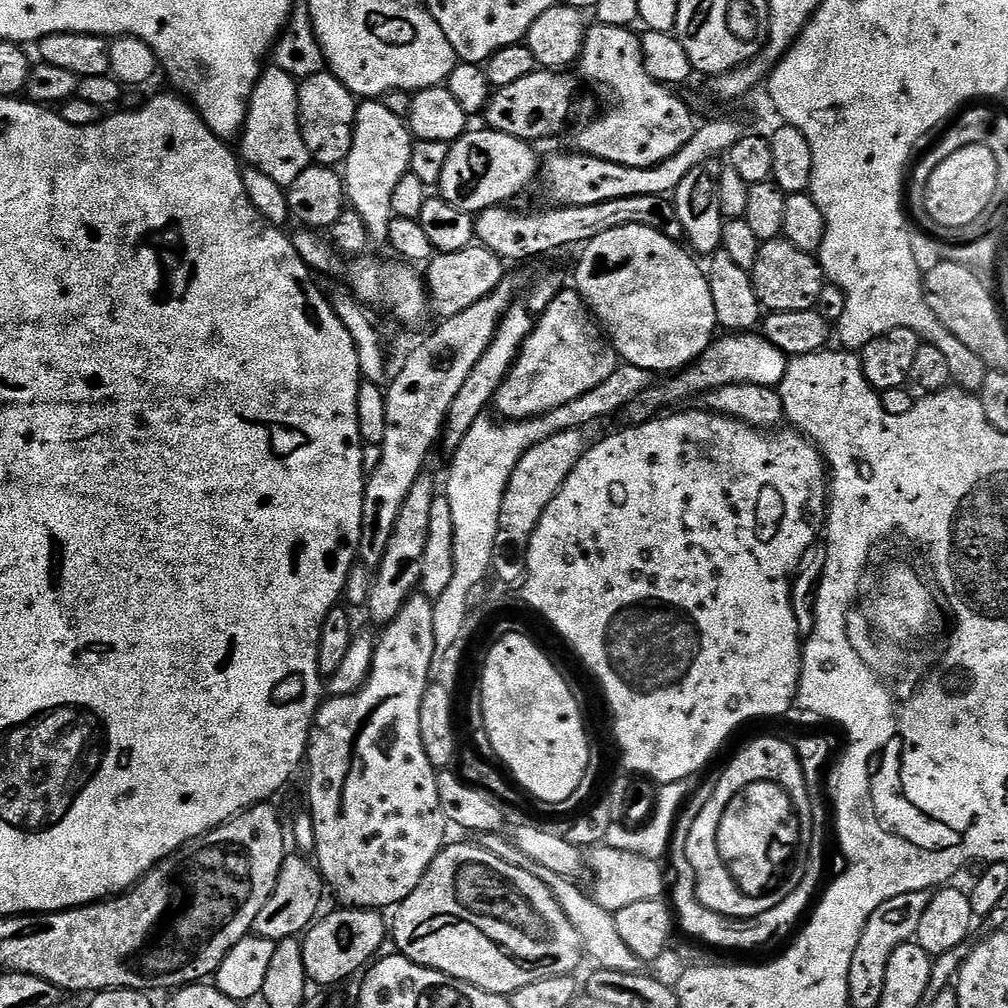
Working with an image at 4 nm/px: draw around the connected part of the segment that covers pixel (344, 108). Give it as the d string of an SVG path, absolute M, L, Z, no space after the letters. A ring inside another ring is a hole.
M327 70L305 78L299 85L300 129L306 148L313 161L328 167L337 167L349 153L358 105L357 97Z

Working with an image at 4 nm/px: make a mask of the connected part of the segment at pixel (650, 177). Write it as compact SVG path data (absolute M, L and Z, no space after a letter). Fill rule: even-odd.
M682 153L666 158L653 168L635 168L634 166L618 166L614 162L606 162L602 158L571 154L572 156L556 156L545 163L542 176L552 183L552 196L557 205L586 206L601 204L618 198L634 198L635 196L668 196L675 193L678 186L686 179L686 165Z

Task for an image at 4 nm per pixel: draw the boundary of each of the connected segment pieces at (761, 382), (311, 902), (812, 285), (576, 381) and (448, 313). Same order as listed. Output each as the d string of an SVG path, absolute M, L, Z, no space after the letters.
M756 332L731 333L731 334L721 335L720 337L717 337L716 339L714 339L712 341L711 346L709 346L709 348L706 349L705 352L703 352L703 354L701 354L701 356L699 357L697 362L691 364L690 366L688 366L684 370L679 371L676 375L669 377L667 379L667 380L669 380L668 384L663 386L661 392L656 392L657 390L649 390L649 391L645 392L644 395L641 396L639 400L632 400L631 402L629 402L626 405L626 413L628 412L628 418L626 418L627 423L629 425L645 423L648 420L653 419L653 416L654 416L654 412L651 412L651 410L648 408L668 408L669 407L668 409L671 409L673 406L676 406L676 405L671 406L671 404L676 404L679 402L679 400L681 400L681 402L684 402L684 401L687 401L691 397L695 397L695 396L698 396L701 394L705 394L710 390L714 390L715 388L722 388L724 386L736 385L736 384L758 385L760 387L773 388L773 389L778 388L782 382L782 378L785 377L785 372L788 369L788 362L789 362L789 357L787 357L784 352L778 350L778 348L776 346L774 346L771 342L769 342L767 339L765 339L763 337L763 335L760 335L759 333L756 333Z
M285 855L282 866L278 870L276 885L272 896L262 906L262 914L254 918L252 932L267 940L295 940L312 927L314 921L321 915L320 899L326 896L326 885L313 861L303 855Z
M783 238L763 241L750 271L761 309L768 312L813 310L826 285L817 257L811 252L798 250L798 246Z
M575 290L557 291L546 310L539 313L520 352L522 364L516 365L534 368L536 382L542 380L544 396L582 398L590 394L590 390L602 386L602 382L606 382L606 378L622 364L603 327Z
M473 246L457 252L436 252L428 261L426 271L422 279L431 311L437 312L440 320L445 320L454 318L454 314L462 314L462 310L470 310L474 302L482 302L486 294L493 292L506 275L506 264L500 257L490 254L488 247Z

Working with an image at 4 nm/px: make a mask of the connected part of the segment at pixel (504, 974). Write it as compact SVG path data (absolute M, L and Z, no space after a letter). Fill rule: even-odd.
M477 843L476 845L451 844L441 848L440 853L434 858L434 862L430 862L422 882L418 882L418 886L414 886L414 894L410 894L410 898L406 898L402 903L396 905L394 909L396 917L391 917L390 920L390 940L391 943L396 943L395 951L410 962L422 965L423 968L438 970L450 978L461 980L470 986L478 986L490 994L498 994L505 998L511 997L513 992L522 990L522 986L530 986L534 982L542 982L546 978L573 975L579 960L585 956L584 943L582 938L578 938L578 930L574 930L574 926L570 926L570 918L566 918L566 914L562 914L562 906L558 906L554 894L550 890L546 890L546 886L542 886L542 882L538 882L538 878L533 878L530 874L518 870L518 866L510 866L506 862L502 862L502 858L494 858L494 854L490 854Z

